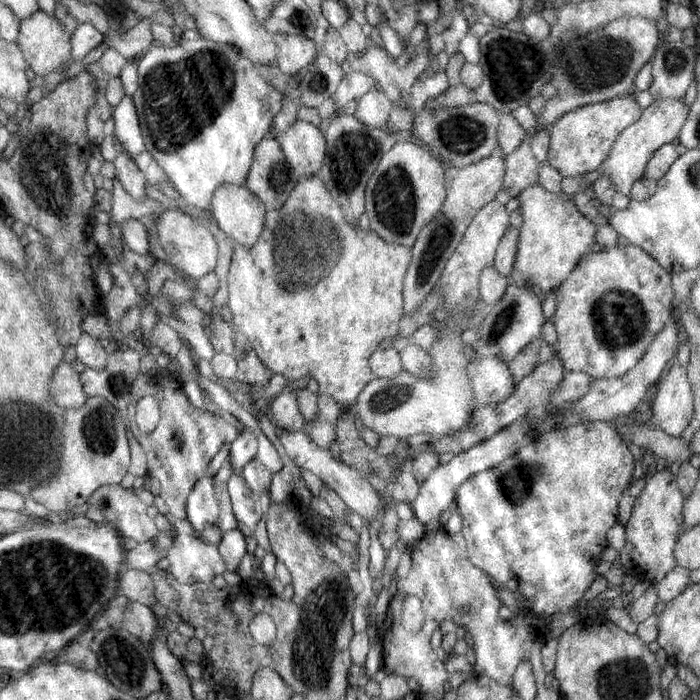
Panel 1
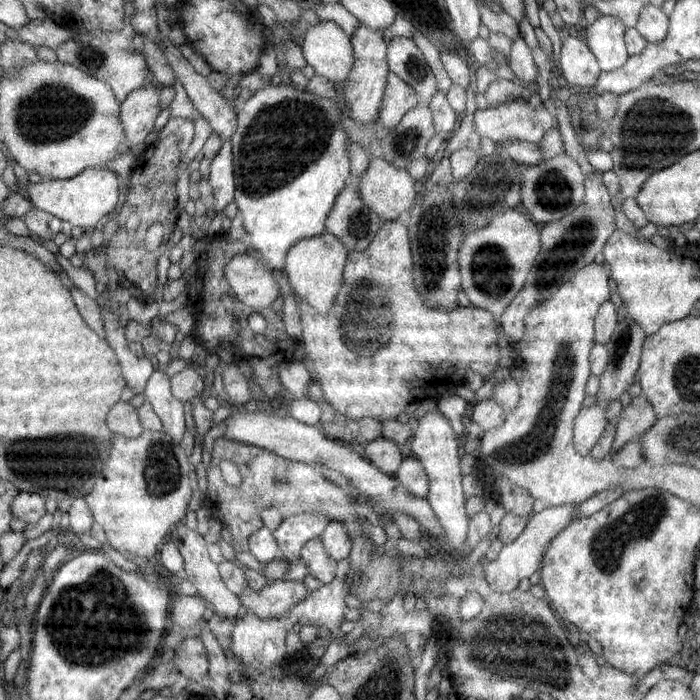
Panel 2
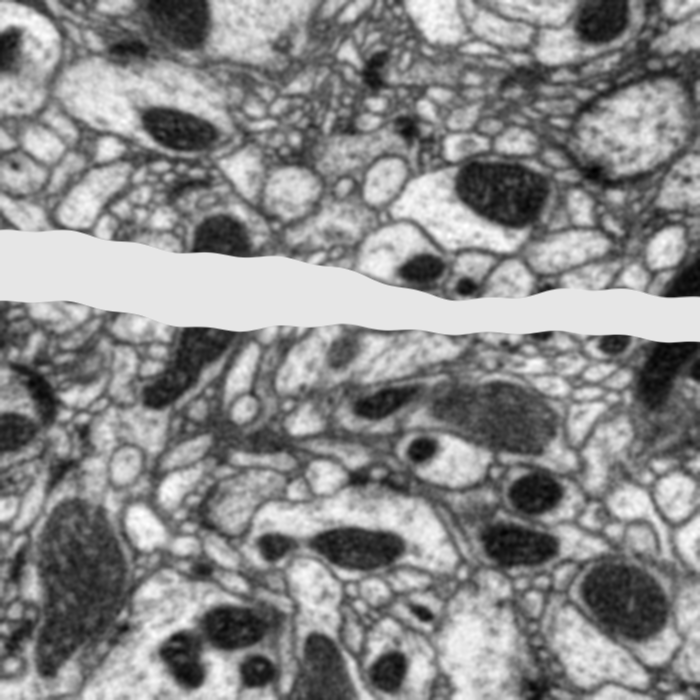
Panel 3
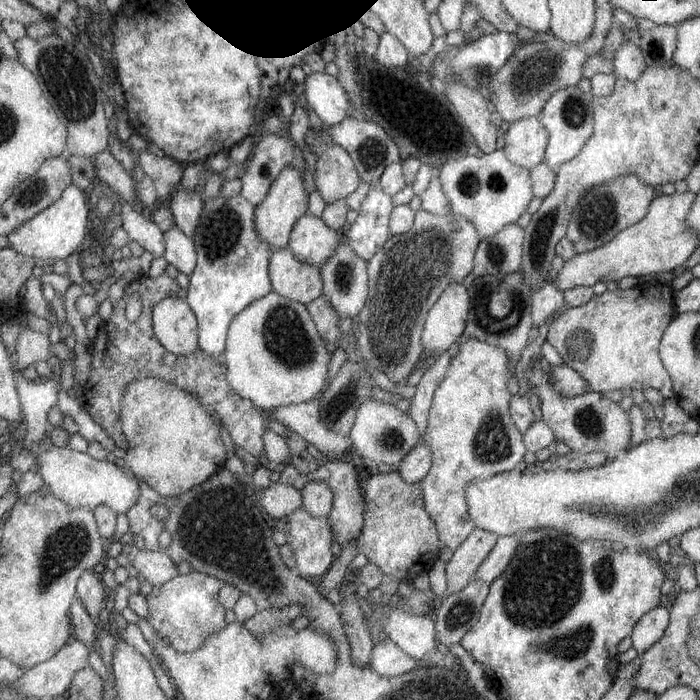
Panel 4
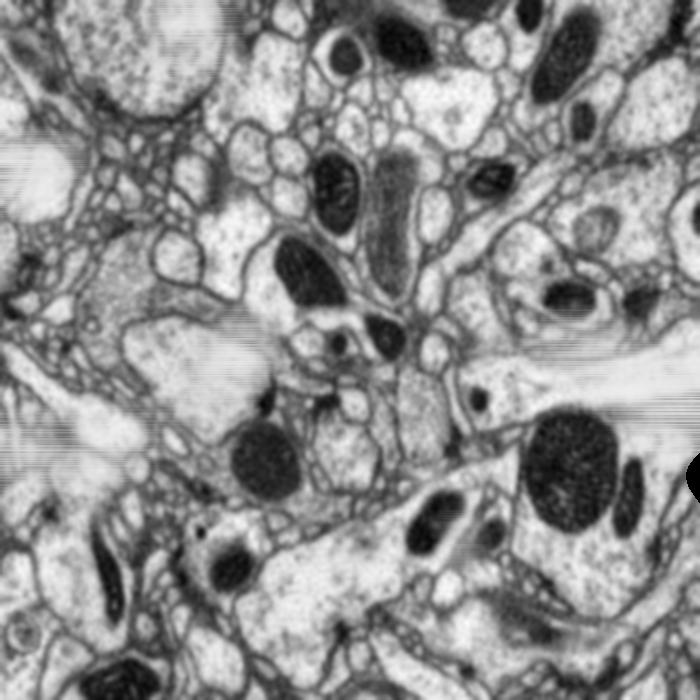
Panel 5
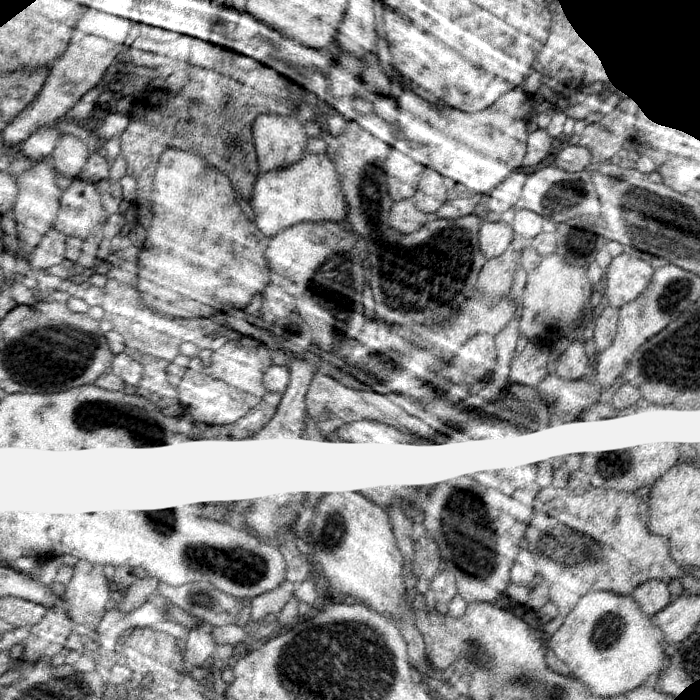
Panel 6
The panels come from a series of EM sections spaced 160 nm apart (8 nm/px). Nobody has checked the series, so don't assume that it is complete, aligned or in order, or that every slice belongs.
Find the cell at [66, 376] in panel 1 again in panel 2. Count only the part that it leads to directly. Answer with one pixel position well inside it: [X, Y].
[123, 418]

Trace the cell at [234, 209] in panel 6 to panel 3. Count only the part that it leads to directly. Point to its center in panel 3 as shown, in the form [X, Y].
[291, 189]

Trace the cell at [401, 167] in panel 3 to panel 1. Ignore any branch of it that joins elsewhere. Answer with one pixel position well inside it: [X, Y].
[190, 248]

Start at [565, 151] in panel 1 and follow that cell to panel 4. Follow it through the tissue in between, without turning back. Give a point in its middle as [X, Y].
[661, 243]

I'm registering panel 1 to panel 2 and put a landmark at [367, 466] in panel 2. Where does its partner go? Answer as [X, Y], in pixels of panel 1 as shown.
[273, 412]

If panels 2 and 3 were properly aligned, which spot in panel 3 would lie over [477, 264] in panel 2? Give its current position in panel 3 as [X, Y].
[436, 429]

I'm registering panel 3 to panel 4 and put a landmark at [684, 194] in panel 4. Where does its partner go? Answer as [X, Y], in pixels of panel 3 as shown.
[660, 684]

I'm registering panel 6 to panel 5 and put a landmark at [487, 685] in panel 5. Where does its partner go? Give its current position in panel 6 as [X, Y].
[121, 686]

